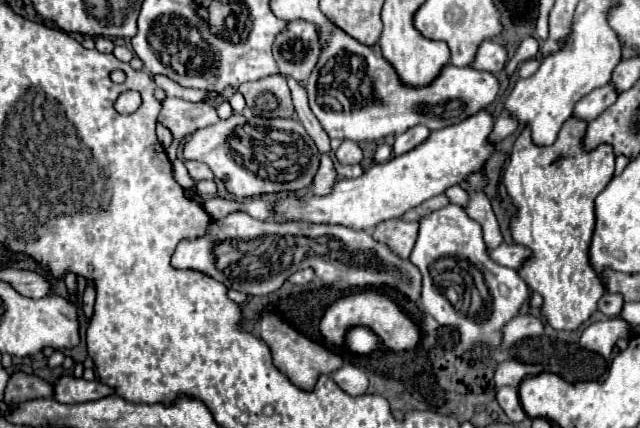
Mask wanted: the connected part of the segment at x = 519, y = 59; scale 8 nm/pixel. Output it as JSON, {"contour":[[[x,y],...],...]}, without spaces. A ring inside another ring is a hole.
{"contour":[[[532,36],[532,38],[524,38],[524,40],[522,40],[522,44],[518,46],[516,54],[512,56],[512,59],[509,60],[505,66],[508,77],[511,77],[516,68],[518,68],[522,62],[536,58],[536,56],[538,56],[538,52],[540,52],[538,48],[540,48],[538,38],[534,38],[534,36]]]}

